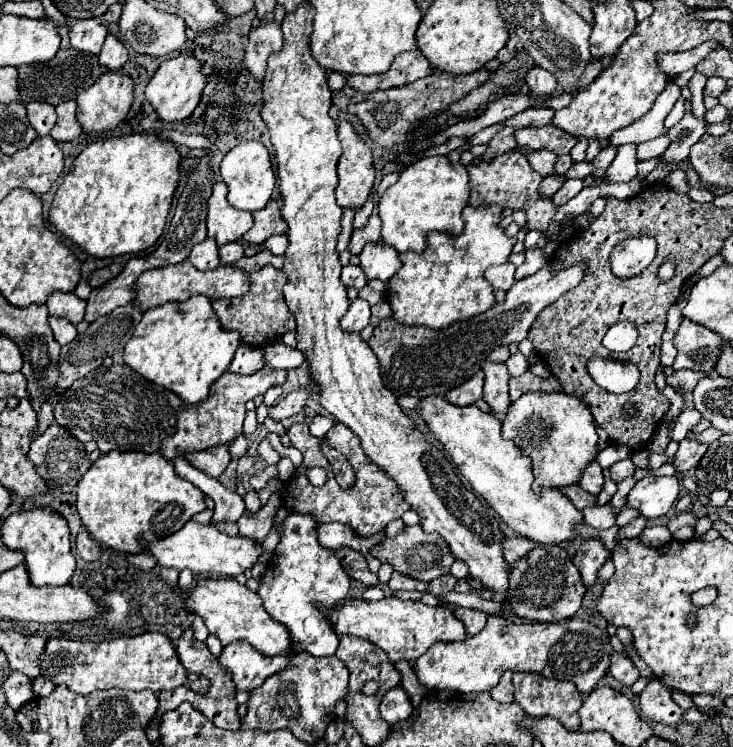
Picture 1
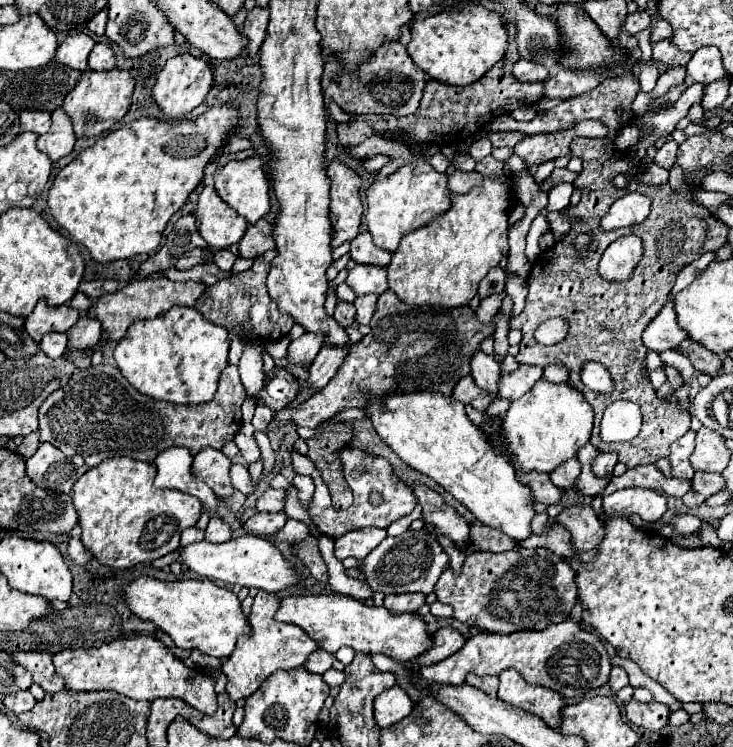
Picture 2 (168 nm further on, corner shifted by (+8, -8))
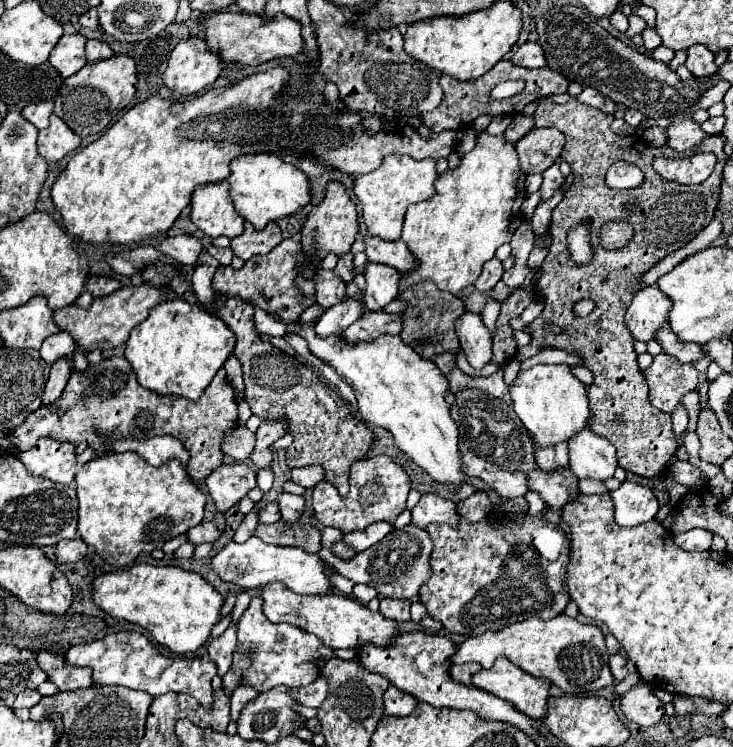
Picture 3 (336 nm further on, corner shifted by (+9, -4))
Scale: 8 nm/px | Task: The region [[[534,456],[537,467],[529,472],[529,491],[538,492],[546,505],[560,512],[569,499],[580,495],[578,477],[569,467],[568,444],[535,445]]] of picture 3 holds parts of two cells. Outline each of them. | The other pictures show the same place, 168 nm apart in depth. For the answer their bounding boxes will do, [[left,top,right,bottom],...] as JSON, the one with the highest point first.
[[534,442,569,471],[529,467,580,512]]

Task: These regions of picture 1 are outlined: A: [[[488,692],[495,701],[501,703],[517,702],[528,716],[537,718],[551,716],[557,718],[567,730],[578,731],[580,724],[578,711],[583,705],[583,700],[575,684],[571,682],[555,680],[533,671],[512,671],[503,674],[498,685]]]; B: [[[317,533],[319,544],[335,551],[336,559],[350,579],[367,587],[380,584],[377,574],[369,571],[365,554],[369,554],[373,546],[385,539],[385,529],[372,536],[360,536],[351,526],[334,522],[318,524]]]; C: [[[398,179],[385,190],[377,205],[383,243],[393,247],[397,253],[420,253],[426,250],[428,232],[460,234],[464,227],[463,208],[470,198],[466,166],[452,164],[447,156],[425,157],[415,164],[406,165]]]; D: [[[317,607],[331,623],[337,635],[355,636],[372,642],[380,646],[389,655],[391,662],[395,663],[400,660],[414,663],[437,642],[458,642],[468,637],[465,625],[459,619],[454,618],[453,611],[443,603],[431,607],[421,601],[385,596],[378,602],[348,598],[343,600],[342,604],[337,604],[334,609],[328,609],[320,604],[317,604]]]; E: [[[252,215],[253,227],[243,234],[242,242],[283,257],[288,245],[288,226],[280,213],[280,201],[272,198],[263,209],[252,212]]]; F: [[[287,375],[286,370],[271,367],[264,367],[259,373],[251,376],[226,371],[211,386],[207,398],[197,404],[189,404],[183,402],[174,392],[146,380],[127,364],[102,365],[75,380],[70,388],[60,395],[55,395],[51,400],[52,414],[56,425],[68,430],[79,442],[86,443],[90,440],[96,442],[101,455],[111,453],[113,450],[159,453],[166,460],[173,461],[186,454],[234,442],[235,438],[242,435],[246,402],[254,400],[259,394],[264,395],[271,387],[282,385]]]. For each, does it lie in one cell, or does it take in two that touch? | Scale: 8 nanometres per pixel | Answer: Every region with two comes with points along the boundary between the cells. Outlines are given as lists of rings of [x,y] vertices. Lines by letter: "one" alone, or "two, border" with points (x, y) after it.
A: two, border (513, 671), (511, 685), (514, 701)
B: two, border (334, 550), (338, 547), (348, 546), (360, 551), (364, 555)
C: one
D: one
E: two, border (285, 234), (270, 235), (257, 247)
F: one

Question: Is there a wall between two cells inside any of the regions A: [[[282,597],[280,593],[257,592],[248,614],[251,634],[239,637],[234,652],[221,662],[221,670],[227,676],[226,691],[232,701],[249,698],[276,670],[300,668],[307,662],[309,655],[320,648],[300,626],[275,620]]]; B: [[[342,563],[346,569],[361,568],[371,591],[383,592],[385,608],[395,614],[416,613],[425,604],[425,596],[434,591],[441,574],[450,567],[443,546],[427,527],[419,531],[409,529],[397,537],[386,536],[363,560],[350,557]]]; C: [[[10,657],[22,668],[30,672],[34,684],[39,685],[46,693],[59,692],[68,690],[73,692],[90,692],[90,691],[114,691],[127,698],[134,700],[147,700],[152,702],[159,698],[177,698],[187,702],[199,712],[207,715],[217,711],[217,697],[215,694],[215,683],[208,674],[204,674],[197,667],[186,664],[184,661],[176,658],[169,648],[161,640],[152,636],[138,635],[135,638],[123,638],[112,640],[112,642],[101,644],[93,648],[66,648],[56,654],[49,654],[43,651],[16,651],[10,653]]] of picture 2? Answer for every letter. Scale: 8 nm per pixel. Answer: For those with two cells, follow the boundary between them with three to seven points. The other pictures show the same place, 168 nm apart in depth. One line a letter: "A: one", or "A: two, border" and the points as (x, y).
A: one
B: two, border (426, 594), (422, 592), (403, 592), (385, 595)
C: two, border (52, 655), (51, 660), (54, 670), (63, 679), (64, 688)

